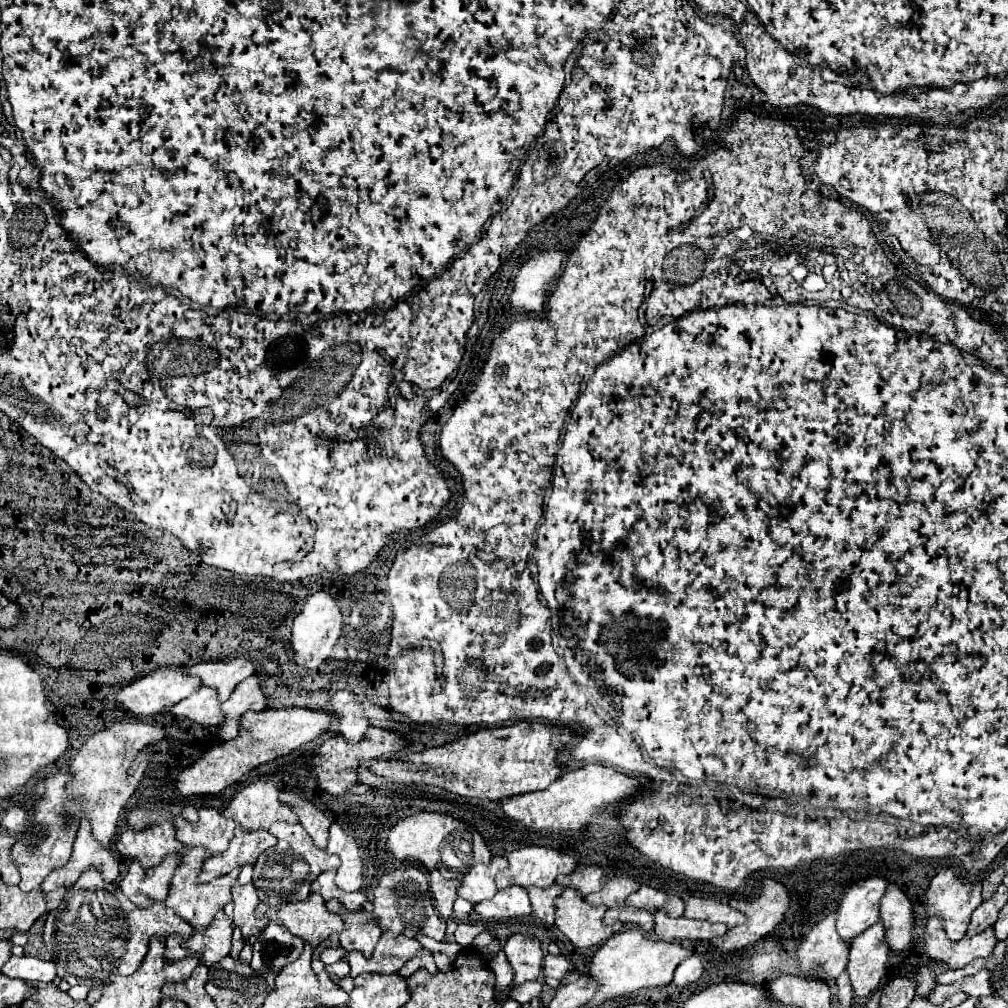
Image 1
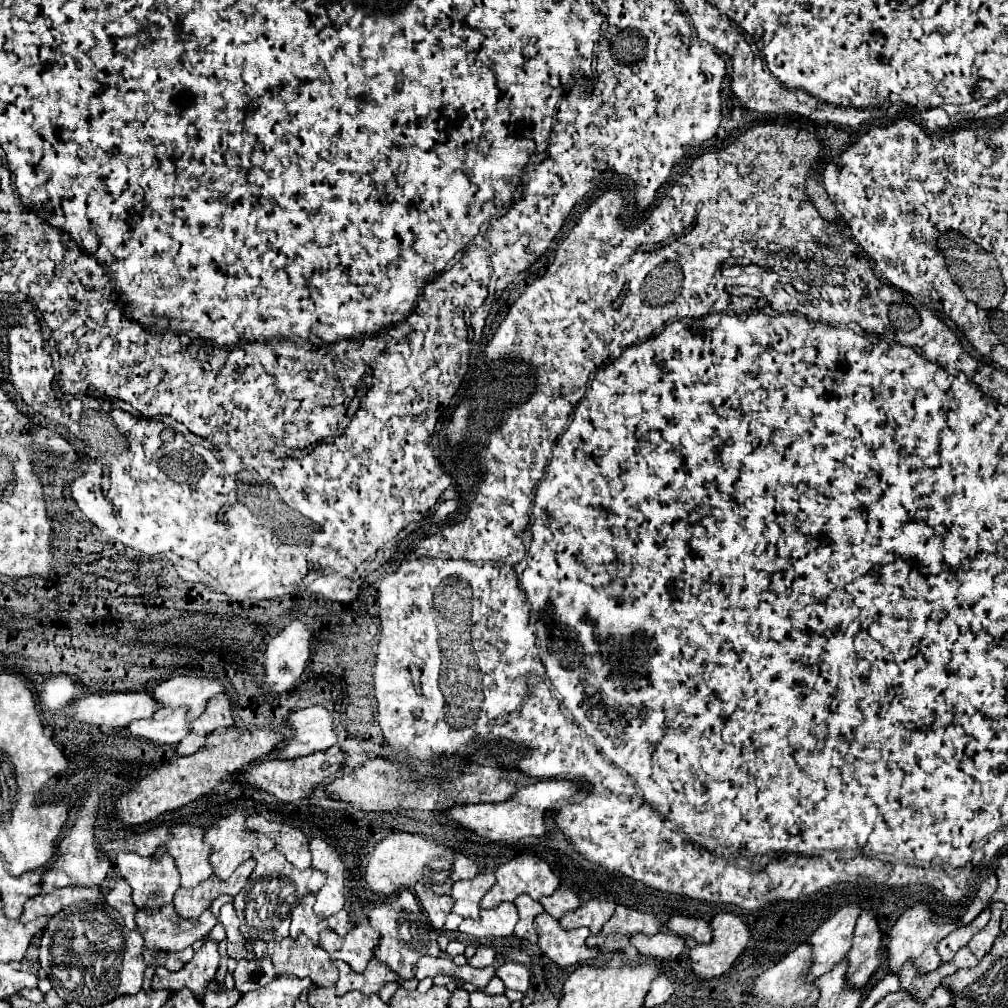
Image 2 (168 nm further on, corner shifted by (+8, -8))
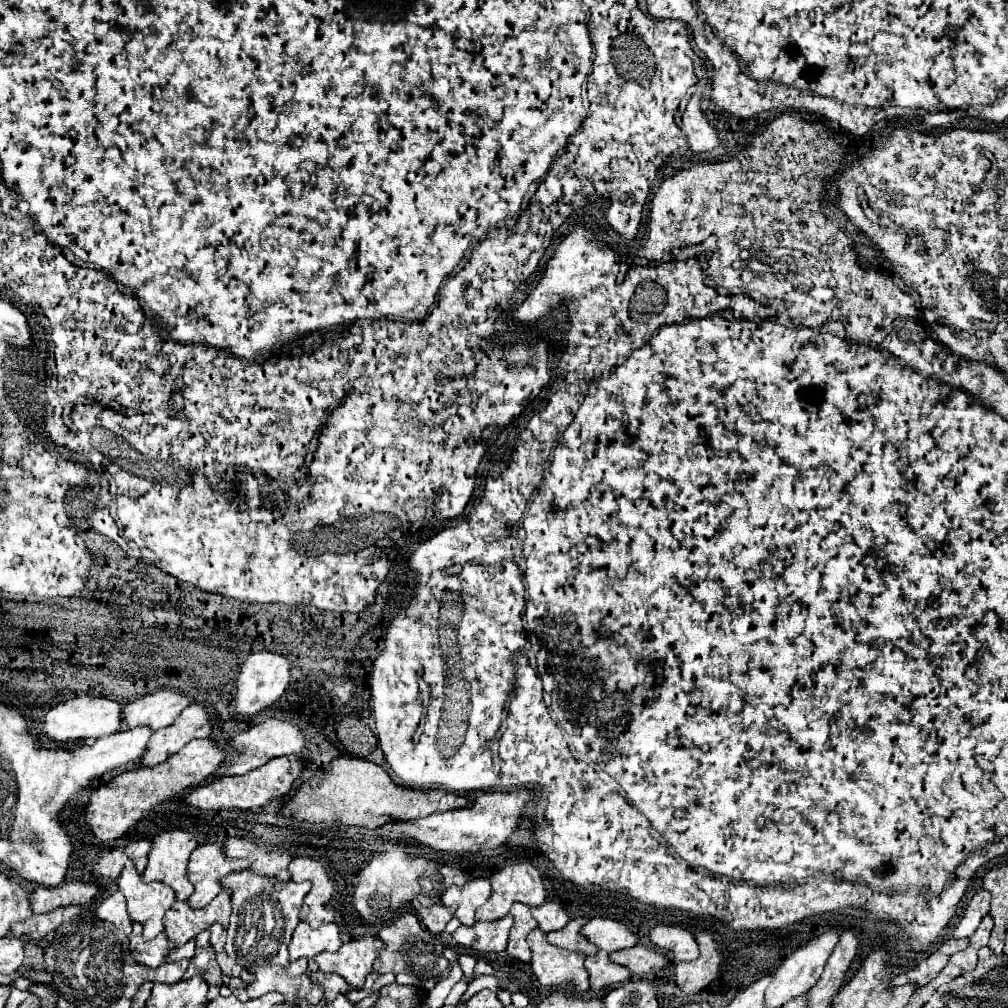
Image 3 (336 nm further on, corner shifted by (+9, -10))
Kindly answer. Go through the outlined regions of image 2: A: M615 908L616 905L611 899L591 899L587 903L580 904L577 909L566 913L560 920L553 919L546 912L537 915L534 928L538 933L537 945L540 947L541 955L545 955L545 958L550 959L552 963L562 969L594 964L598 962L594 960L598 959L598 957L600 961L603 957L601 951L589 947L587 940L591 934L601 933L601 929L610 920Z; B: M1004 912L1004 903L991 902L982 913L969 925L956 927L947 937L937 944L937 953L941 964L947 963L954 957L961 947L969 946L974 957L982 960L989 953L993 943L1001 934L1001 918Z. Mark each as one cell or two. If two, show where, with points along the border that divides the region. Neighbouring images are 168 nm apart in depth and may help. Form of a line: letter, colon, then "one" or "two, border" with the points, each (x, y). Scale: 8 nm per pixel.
A: two, border (559, 920), (560, 925), (566, 930), (584, 926), (591, 933)
B: two, border (988, 907), (989, 919), (967, 943), (968, 945)

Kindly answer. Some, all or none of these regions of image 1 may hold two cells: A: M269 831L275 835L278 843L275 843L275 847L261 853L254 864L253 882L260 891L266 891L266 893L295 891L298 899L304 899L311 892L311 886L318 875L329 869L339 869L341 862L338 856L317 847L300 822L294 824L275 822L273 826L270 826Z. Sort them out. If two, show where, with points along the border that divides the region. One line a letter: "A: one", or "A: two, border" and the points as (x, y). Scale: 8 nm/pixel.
A: one

